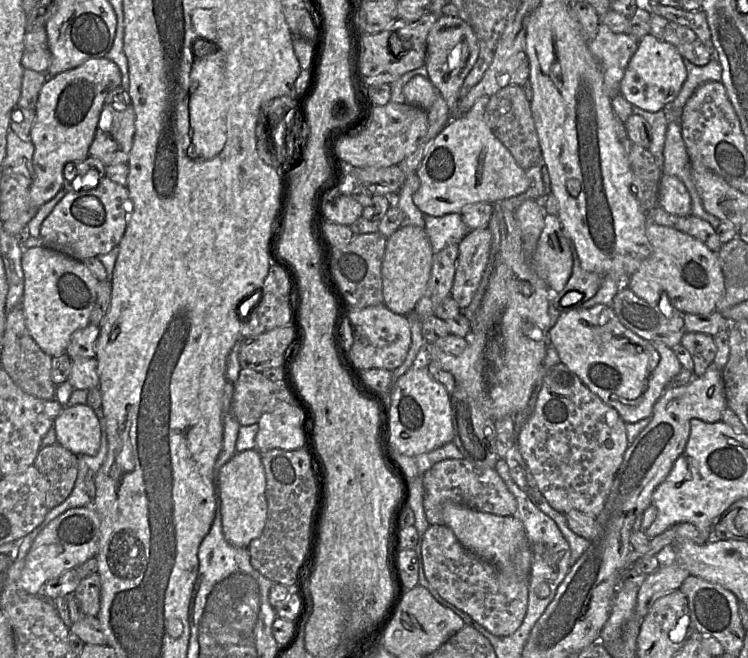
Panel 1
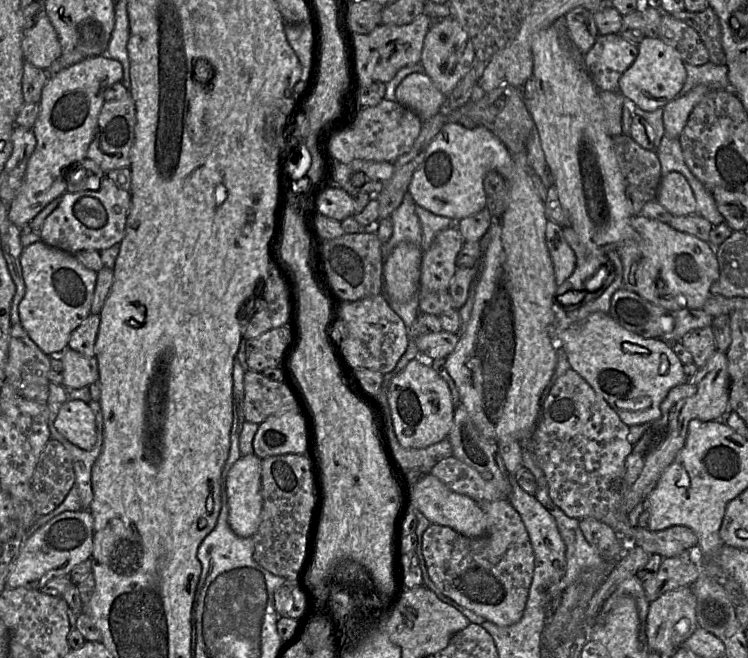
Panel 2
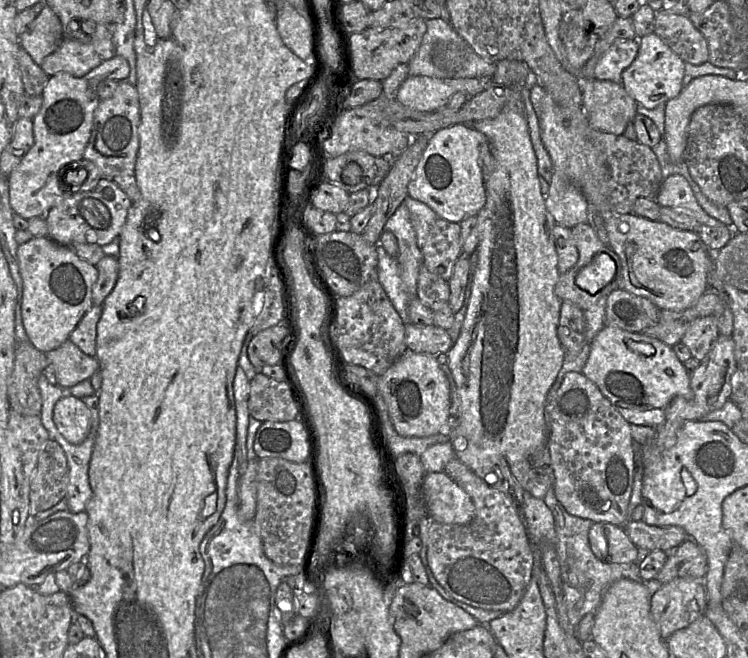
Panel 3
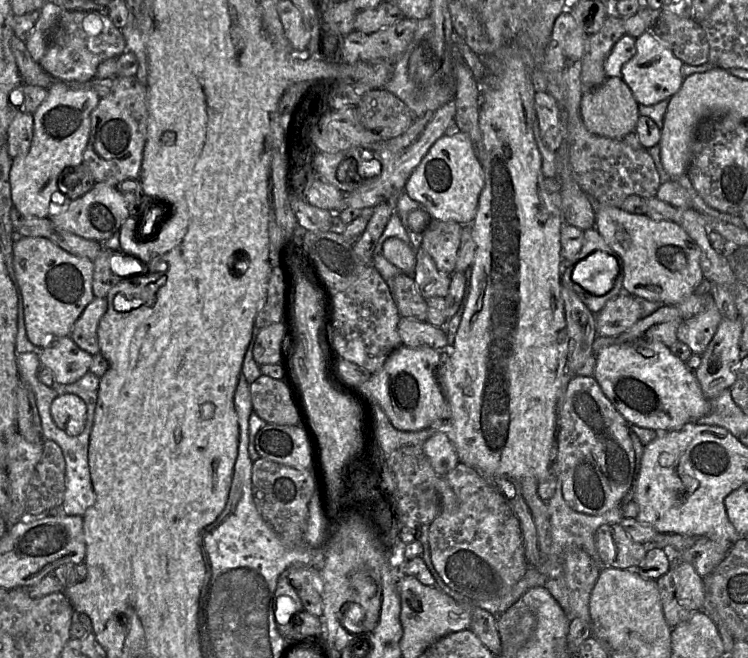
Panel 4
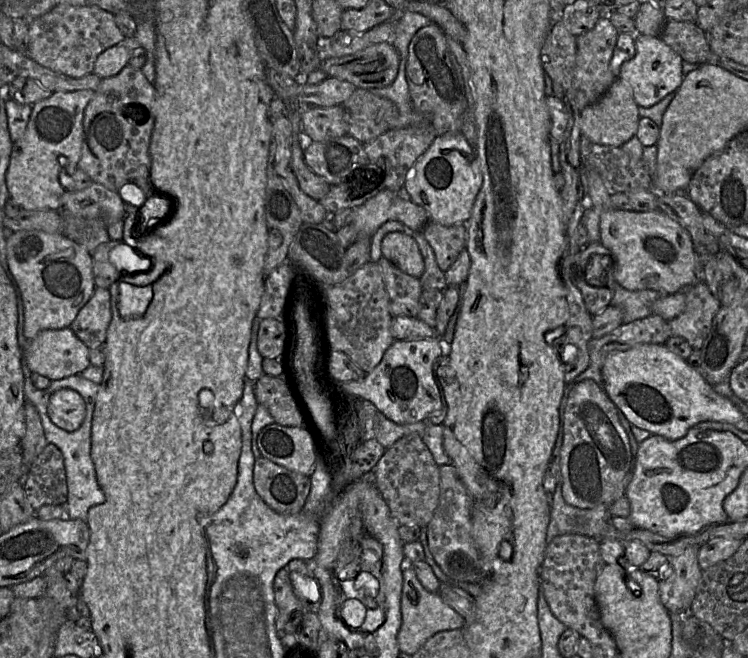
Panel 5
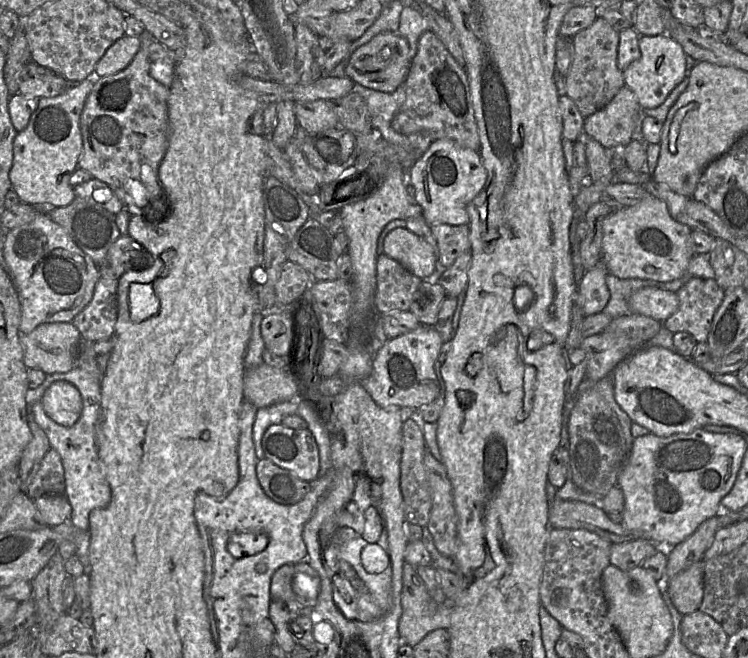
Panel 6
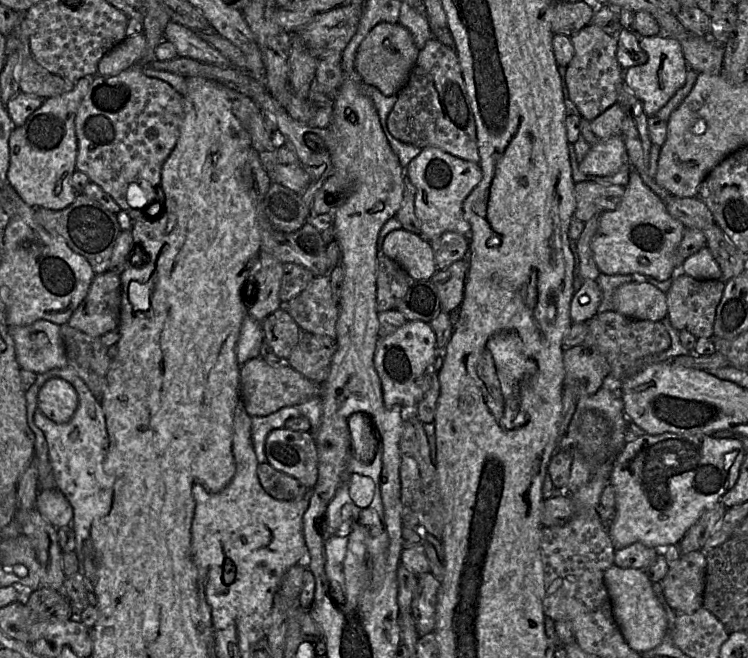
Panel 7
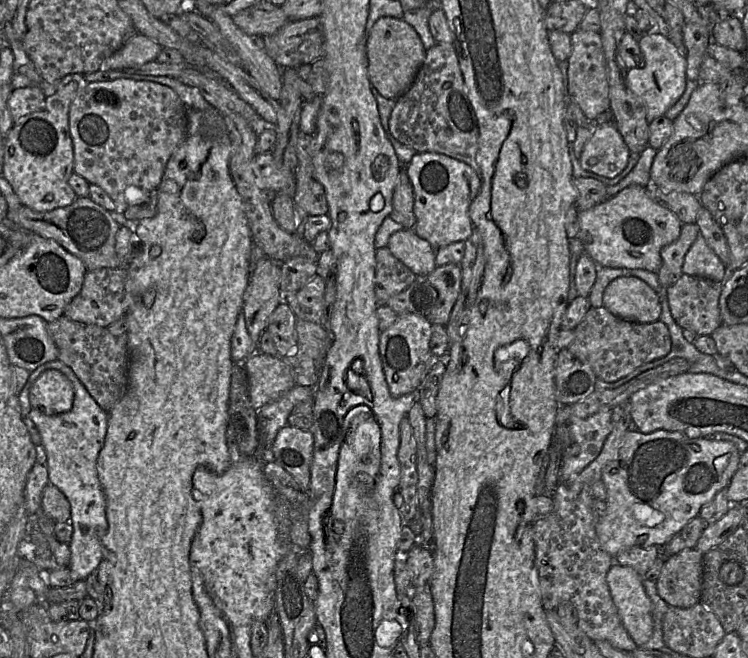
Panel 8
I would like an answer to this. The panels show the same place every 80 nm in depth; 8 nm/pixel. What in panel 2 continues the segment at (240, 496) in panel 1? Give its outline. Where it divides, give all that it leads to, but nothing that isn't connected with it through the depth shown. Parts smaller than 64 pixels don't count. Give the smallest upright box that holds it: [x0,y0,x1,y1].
[227,453,261,537]

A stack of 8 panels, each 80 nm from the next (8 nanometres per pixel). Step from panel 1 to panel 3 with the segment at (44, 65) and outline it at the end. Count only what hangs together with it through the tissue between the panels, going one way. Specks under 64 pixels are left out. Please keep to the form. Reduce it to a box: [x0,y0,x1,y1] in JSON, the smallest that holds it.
[19,4,63,65]

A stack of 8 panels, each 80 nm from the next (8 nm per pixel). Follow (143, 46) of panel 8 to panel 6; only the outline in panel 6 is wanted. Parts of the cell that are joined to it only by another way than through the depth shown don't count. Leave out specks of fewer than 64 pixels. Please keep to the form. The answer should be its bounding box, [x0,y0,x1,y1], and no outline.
[94,36,141,78]

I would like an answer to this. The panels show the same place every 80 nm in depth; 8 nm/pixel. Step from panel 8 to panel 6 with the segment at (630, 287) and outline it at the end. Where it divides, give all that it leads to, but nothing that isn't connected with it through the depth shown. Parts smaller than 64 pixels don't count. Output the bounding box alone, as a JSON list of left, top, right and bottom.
[628,287,679,323]

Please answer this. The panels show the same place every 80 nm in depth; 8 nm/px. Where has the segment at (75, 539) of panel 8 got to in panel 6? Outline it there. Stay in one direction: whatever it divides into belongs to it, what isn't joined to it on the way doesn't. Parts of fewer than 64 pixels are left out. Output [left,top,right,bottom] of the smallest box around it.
[30,367,111,530]

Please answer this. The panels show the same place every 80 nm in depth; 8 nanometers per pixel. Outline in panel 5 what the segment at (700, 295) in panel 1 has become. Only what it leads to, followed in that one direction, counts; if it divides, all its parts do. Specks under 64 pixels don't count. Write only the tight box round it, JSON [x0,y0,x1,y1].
[582,168,696,294]

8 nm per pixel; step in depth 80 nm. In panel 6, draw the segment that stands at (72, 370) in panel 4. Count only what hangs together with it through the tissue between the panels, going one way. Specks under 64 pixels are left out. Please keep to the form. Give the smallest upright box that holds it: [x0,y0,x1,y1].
[20,322,81,375]

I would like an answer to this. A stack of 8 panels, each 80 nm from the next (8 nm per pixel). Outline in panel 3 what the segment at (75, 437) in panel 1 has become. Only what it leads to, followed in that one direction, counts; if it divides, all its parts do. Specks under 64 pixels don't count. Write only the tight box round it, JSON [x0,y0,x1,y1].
[53,395,92,445]

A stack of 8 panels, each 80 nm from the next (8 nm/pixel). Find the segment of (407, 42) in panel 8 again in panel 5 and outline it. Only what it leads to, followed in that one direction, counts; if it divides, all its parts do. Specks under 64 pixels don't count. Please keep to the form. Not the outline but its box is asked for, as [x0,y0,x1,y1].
[319,42,399,90]

